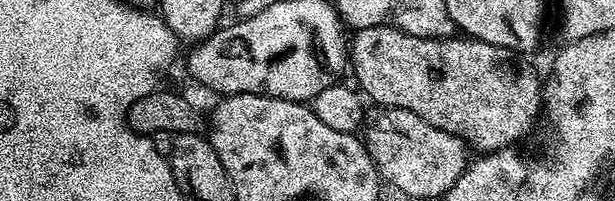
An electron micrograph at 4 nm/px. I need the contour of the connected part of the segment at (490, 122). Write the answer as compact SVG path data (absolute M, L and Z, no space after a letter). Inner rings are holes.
M393 25L357 29L354 36L360 45L364 45L364 37L372 37L372 45L376 45L376 49L368 49L368 57L364 57L364 49L350 49L351 76L357 77L360 69L368 73L368 86L362 93L369 102L414 111L426 123L458 135L473 150L480 149L476 151L481 154L513 148L539 117L541 120L542 77L540 81L523 52L464 35L415 37ZM396 41L408 41L408 45L400 53L384 49Z

